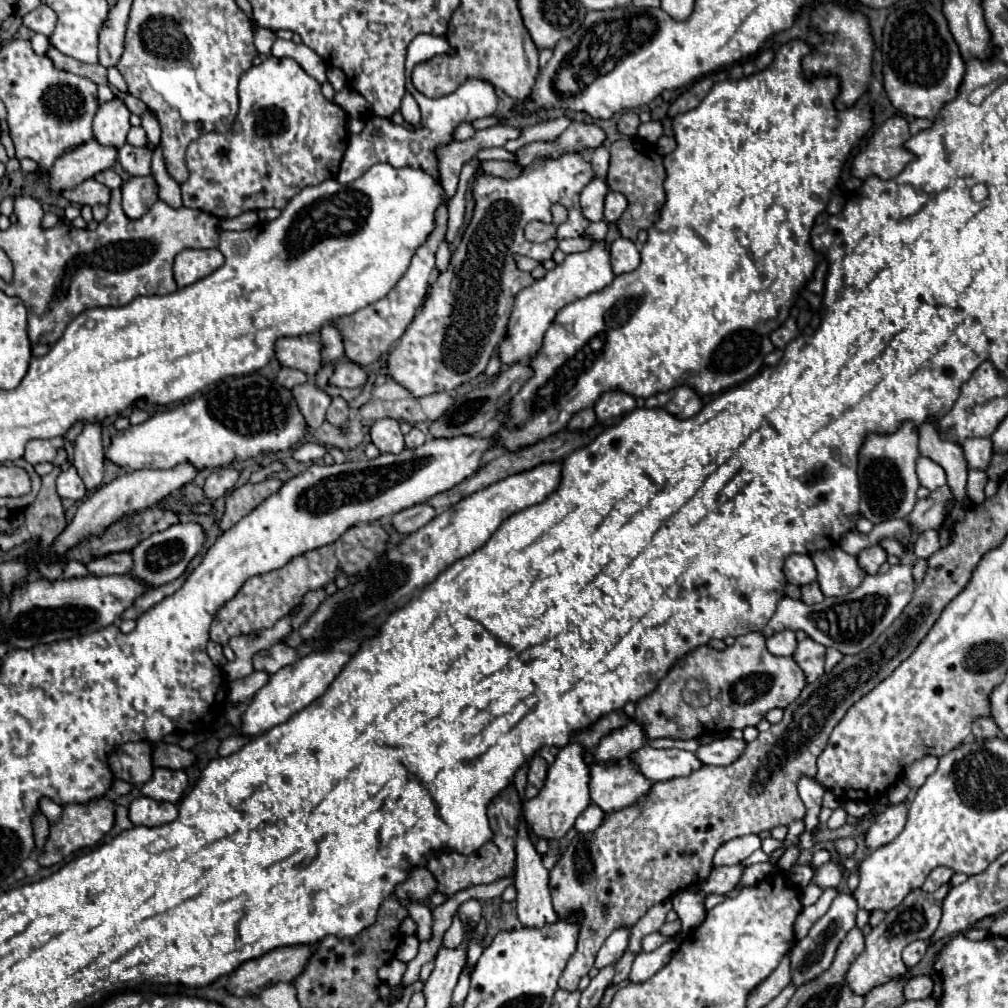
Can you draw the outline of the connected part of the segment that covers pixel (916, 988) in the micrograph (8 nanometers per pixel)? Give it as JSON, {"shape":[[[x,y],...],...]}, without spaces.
{"shape":[[[916,976],[908,980],[904,988],[904,998],[906,1000],[924,1000],[932,996],[932,990],[934,990],[934,982],[930,976]]]}

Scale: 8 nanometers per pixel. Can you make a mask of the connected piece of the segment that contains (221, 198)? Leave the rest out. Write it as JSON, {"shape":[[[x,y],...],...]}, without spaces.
{"shape":[[[268,56],[260,66],[246,70],[238,84],[240,110],[236,114],[232,130],[218,134],[206,132],[202,138],[190,142],[186,150],[188,180],[180,184],[182,202],[186,208],[198,208],[216,218],[234,218],[248,210],[262,208],[284,208],[288,200],[306,186],[316,186],[328,178],[336,178],[342,156],[348,146],[346,112],[324,98],[320,84],[308,76],[294,58]]]}

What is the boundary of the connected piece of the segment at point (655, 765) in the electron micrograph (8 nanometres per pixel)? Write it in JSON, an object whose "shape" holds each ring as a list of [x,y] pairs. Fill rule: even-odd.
{"shape":[[[648,744],[634,752],[634,760],[640,772],[654,782],[670,780],[678,776],[690,776],[694,770],[704,766],[694,752],[678,750],[678,748],[656,750]]]}

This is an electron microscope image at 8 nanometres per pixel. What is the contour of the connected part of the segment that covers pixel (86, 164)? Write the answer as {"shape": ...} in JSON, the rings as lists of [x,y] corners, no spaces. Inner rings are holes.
{"shape":[[[92,138],[54,162],[52,170],[48,172],[48,186],[52,192],[60,194],[62,190],[74,188],[94,174],[112,168],[116,158],[118,150],[114,146],[102,146],[96,138]]]}

